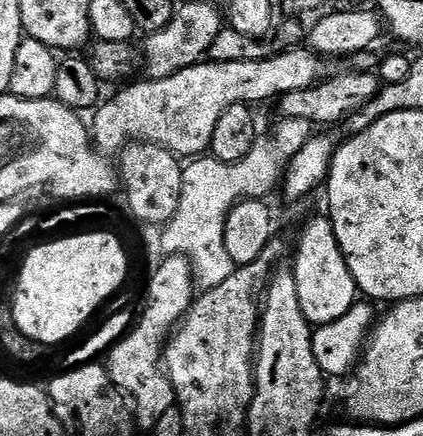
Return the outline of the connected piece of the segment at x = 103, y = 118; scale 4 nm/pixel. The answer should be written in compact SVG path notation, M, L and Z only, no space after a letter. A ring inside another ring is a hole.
M295 47L275 52L263 61L245 61L244 63L216 63L207 60L182 69L179 73L167 78L143 79L127 89L122 89L111 101L103 100L93 114L92 140L101 152L107 155L121 154L131 139L141 139L146 143L161 145L170 149L182 159L193 159L205 154L212 143L212 134L216 131L216 123L220 123L220 115L233 105L255 103L254 101L270 101L280 99L292 91L304 91L326 80L328 76L327 58L315 53L309 47Z

